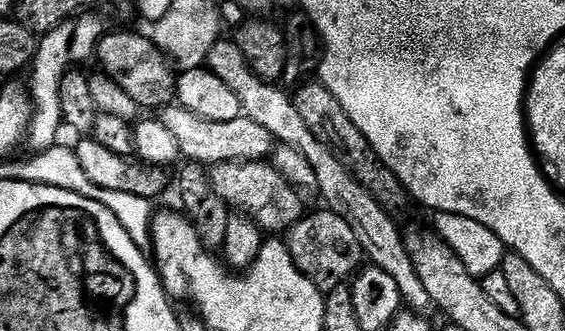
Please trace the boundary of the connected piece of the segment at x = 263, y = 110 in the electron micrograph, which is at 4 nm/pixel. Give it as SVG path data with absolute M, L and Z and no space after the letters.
M220 40L211 48L206 55L205 65L217 78L224 80L228 88L232 88L239 104L242 105L243 115L260 124L260 128L268 128L271 139L275 143L294 148L296 152L300 152L300 156L308 160L312 172L316 174L317 193L322 193L322 198L326 201L323 203L335 214L348 220L352 232L356 232L356 240L362 246L363 255L373 265L384 268L384 272L388 272L392 280L396 280L402 293L403 303L414 312L426 312L426 309L431 309L432 303L428 291L424 288L420 276L416 276L412 256L408 256L403 231L398 231L397 224L390 219L393 218L391 213L383 209L377 200L354 179L353 174L339 161L334 151L329 150L316 136L312 136L312 130L308 128L308 124L304 124L300 112L296 112L293 97L278 90L282 88L277 85L257 78L240 52L237 41L226 41Z

